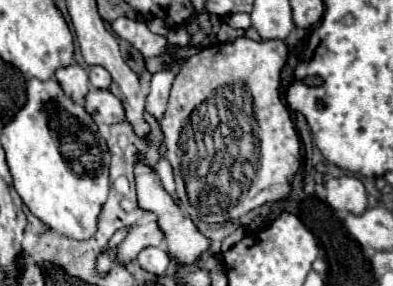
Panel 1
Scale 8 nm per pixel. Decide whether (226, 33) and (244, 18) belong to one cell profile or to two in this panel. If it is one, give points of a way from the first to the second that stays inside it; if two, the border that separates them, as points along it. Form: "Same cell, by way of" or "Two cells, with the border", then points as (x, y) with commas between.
Two cells, with the border (223, 22), (230, 25), (230, 27), (233, 27), (234, 29), (246, 30)

